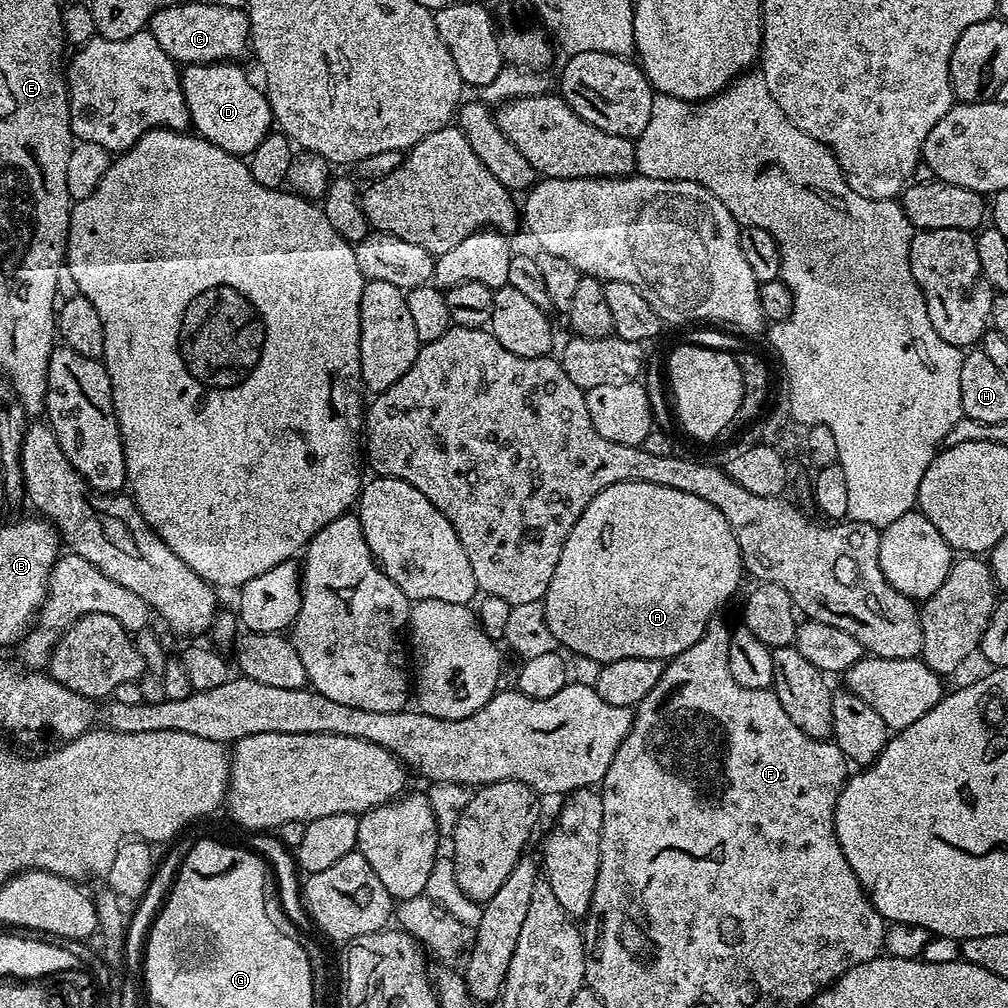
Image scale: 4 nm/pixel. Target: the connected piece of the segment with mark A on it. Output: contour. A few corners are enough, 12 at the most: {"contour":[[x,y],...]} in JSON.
{"contour":[[710,502],[582,510],[542,601],[561,649],[667,662],[742,565]]}

